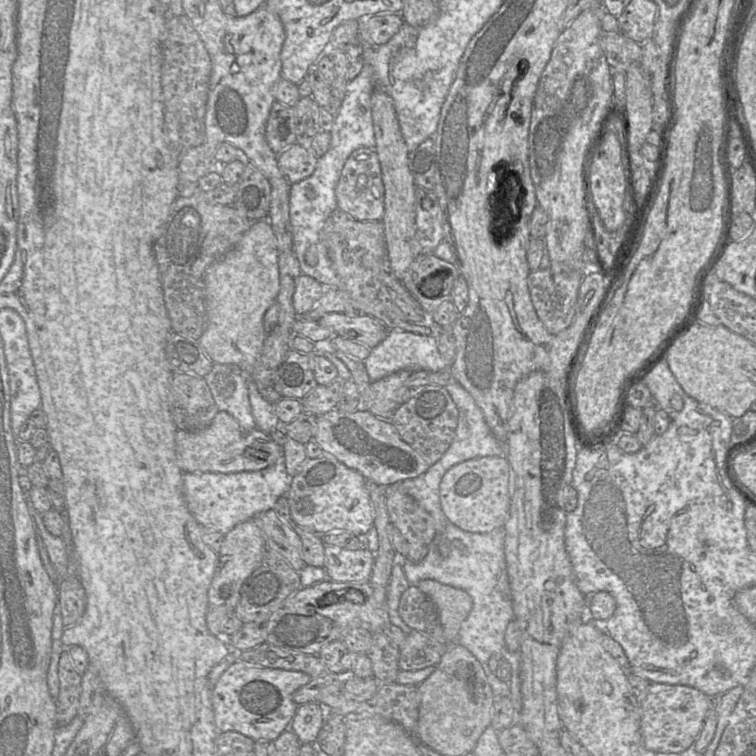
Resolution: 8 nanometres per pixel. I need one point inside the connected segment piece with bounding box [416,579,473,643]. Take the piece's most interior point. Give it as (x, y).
(453, 605)

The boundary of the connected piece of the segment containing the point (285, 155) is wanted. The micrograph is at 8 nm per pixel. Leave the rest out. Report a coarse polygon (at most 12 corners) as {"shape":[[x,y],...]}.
{"shape":[[297,142],[277,154],[291,184],[314,172],[318,157]]}

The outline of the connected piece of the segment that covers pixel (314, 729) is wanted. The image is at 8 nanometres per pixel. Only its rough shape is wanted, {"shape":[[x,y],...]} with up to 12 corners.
{"shape":[[321,703],[297,706],[289,729],[315,743],[324,724]]}

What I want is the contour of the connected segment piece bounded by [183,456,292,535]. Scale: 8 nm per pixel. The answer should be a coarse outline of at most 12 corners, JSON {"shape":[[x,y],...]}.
{"shape":[[258,471],[183,473],[187,508],[225,535],[272,510],[292,477]]}

